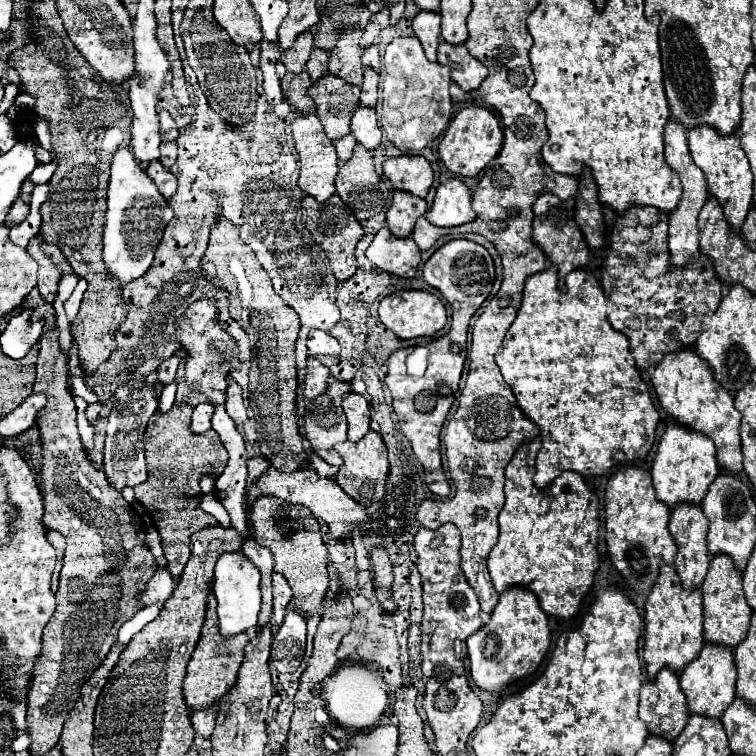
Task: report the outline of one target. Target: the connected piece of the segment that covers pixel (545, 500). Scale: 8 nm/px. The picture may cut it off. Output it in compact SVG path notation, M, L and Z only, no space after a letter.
M533 438L531 442L525 442L517 448L513 460L505 468L505 506L499 513L499 526L501 534L495 544L495 548L489 554L487 566L493 580L493 586L497 592L503 592L509 586L525 586L529 588L537 598L545 614L569 620L577 614L581 606L581 598L587 594L587 590L593 584L595 570L599 566L599 554L597 554L597 538L599 538L599 500L595 490L587 484L587 480L581 474L575 474L573 470L565 470L559 478L553 480L549 488L537 488L533 484L533 468L535 468L535 456L541 448L541 438Z

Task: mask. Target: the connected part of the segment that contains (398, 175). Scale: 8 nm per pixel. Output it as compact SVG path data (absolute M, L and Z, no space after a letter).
M395 156L383 162L383 174L393 188L425 198L433 184L433 170L423 156Z

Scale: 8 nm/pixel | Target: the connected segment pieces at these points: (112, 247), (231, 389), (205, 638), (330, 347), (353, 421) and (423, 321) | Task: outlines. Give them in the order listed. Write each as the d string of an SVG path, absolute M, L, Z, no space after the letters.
M119 148L111 162L111 180L107 192L107 214L103 226L103 260L109 280L117 280L121 286L141 278L151 268L157 244L163 238L163 230L173 218L173 210L159 194L151 178L137 166L129 148Z
M231 382L227 386L227 400L225 400L225 408L227 408L227 414L233 418L233 422L237 426L245 424L249 418L247 418L247 410L243 406L243 396L241 396L241 386Z
M213 592L207 598L207 616L205 624L201 630L201 640L195 646L195 652L187 664L187 676L183 684L183 694L185 694L185 704L191 712L195 710L207 710L209 706L217 704L237 682L237 672L245 656L245 646L249 642L247 634L239 634L233 638L223 638L219 634L219 624L217 624L217 612L215 612L215 596Z
M311 330L307 338L307 348L313 356L339 356L341 354L341 344L335 340L329 332L323 330Z
M349 392L341 406L345 410L347 424L349 424L347 436L349 436L349 440L359 442L369 432L369 412L371 412L369 400L365 396L361 396L361 394Z
M398 290L379 304L379 320L399 338L431 336L445 326L447 310L443 302L427 290Z

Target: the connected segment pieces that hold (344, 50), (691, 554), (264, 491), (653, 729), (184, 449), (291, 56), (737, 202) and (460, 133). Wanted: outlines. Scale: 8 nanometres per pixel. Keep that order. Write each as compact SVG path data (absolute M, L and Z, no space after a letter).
M341 38L329 54L329 72L349 84L361 84L363 66L361 66L361 46L357 38Z
M677 504L671 510L669 532L673 534L679 548L673 568L677 570L683 586L701 586L709 566L709 552L705 540L707 516L703 514L701 504Z
M269 468L261 478L257 478L257 482L249 488L247 498L245 498L245 506L249 512L249 506L253 506L255 498L261 496L277 496L285 502L291 504L303 504L307 506L315 518L321 518L327 522L327 526L331 528L331 534L335 538L349 538L353 528L359 526L363 532L367 532L367 524L369 524L369 516L365 514L365 508L359 506L355 500L351 500L333 480L329 478L321 478L315 470L295 470L291 474L283 474L281 470Z
M661 668L655 680L647 680L641 688L641 700L639 700L639 718L647 724L649 732L655 736L663 736L667 740L675 740L681 730L687 724L689 710L687 710L687 698L679 686L679 674L671 672L671 668Z
M173 404L167 414L151 418L145 430L145 460L149 468L149 478L135 488L135 496L141 500L161 534L163 552L175 578L181 576L189 560L191 534L217 524L211 514L199 508L199 500L203 496L199 490L199 476L207 472L221 474L223 466L227 464L227 450L215 430L207 430L203 434L189 432L191 412L193 406L189 404Z
M303 32L303 34L295 40L293 48L289 48L289 50L281 56L281 62L285 64L285 68L287 68L289 72L301 74L301 72L305 70L305 64L307 64L307 60L309 60L311 50L313 50L313 36L311 36L311 32Z
M703 124L703 126L691 128L687 134L687 140L689 140L689 152L693 162L703 170L707 178L709 192L719 198L725 218L733 226L733 230L739 230L749 212L751 196L753 196L753 174L751 174L745 150L741 150L739 134L733 132L729 136L723 136L713 126Z
M469 104L461 108L455 118L449 122L449 128L445 130L441 142L439 142L439 156L443 164L457 176L477 176L499 152L503 142L503 130L497 120L497 116L483 108Z

